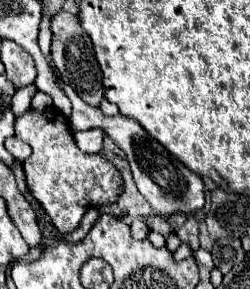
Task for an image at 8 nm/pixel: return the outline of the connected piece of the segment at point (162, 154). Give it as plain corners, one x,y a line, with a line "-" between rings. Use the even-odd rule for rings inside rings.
59,83
59,85
63,87
63,91
67,93
71,105
73,105
73,111
71,111
71,117
69,117
71,127
75,131
87,131
87,129
99,127
125,151
127,161
131,165
133,179
137,183
137,189
149,201
155,215
173,215
173,213
187,215
187,213
195,213
195,211
203,209
203,205
205,205
205,189
203,189
201,177
195,175
193,171
189,171
161,143
151,139
151,135
137,121
133,121
129,117
123,117
123,115
105,117
99,107
91,107
87,103
83,103
81,97
75,93
75,89
71,89
65,83

